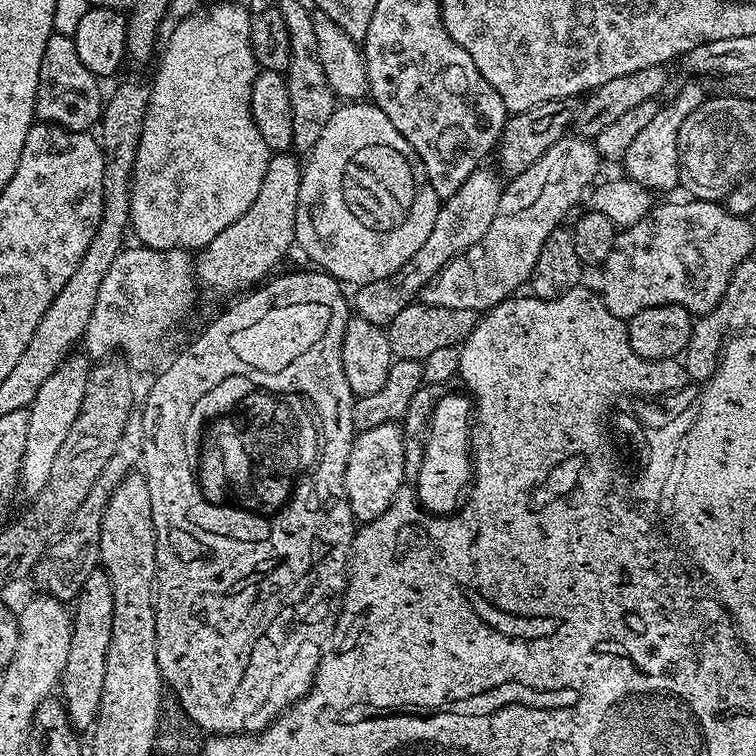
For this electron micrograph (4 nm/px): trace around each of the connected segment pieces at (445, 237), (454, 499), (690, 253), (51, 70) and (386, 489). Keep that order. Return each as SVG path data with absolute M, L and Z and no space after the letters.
M488 166L477 168L455 194L441 203L434 220L434 228L430 230L429 237L423 242L417 254L414 254L390 277L359 285L355 289L356 294L354 298L352 297L355 313L364 320L383 327L401 312L405 303L413 303L421 289L433 280L442 266L448 264L453 257L465 252L470 246L474 246L474 243L486 234L493 224L494 215L497 214L503 185L495 169L492 171Z
M445 394L435 403L432 420L428 424L428 435L424 441L422 466L414 482L415 499L433 514L451 514L457 511L473 479L470 451L473 423L474 404L467 395Z
M691 198L681 204L657 203L648 215L631 224L617 235L614 250L610 250L610 258L602 266L604 272L604 292L602 299L605 306L619 320L627 321L642 310L650 310L650 306L666 306L677 304L699 318L707 312L713 312L722 302L722 294L726 294L726 286L730 286L730 278L738 266L740 248L712 248L716 244L716 232L704 232L704 240L700 240L700 220L732 220L723 203L713 202L708 198Z
M53 32L46 42L46 54L42 54L42 66L38 70L35 119L45 124L56 124L71 132L86 132L99 125L106 103L100 97L101 81L78 58L75 39Z
M399 423L374 426L374 430L357 432L350 450L350 458L346 462L346 498L350 502L350 510L361 525L376 520L396 501L398 490L405 487L404 479L404 429Z

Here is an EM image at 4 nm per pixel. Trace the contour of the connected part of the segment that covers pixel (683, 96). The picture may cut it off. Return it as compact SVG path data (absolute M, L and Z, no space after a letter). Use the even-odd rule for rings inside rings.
M704 78L689 79L689 84L684 84L680 88L680 93L669 102L668 105L660 106L654 118L641 131L637 138L631 143L630 148L622 161L627 179L638 182L643 188L648 189L653 194L668 192L676 183L681 183L682 173L680 170L680 155L678 154L678 134L682 122L698 106L702 106L705 100L709 99L709 81Z

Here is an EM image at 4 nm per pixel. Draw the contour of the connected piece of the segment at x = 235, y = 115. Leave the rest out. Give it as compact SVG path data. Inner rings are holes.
M243 3L216 4L212 9L209 7L203 14L185 16L179 21L180 24L172 32L164 53L160 56L160 65L156 68L156 77L150 83L148 93L148 109L142 126L141 140L137 146L137 158L134 162L132 172L131 192L129 194L129 218L130 228L141 245L146 248L157 248L158 250L170 250L171 248L182 248L185 250L203 250L207 248L226 226L238 222L246 210L258 198L262 190L262 178L266 178L266 170L270 153L266 142L262 142L262 134L258 134L258 126L254 126L254 118L250 110L250 98L252 97L252 84L256 80L258 65L256 55L252 53L250 42L250 30L252 29L252 16Z

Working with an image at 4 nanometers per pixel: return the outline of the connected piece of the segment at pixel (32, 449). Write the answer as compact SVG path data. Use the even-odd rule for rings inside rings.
M69 355L61 361L56 372L38 389L31 405L26 409L28 425L26 426L26 450L22 450L22 466L20 467L19 491L31 498L46 486L50 479L50 470L54 467L54 458L62 442L66 442L66 434L70 434L70 426L74 426L74 418L78 418L78 410L82 410L82 398L86 398L86 382L90 360L87 355Z

